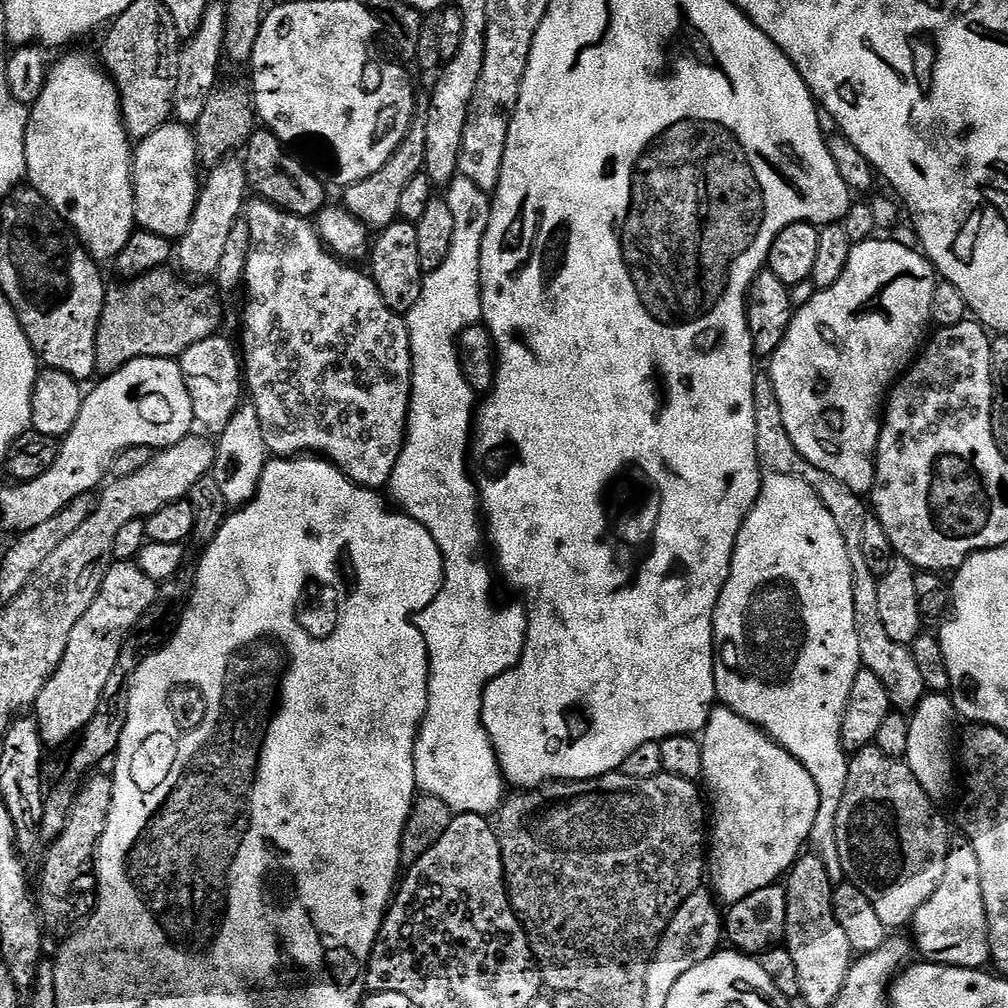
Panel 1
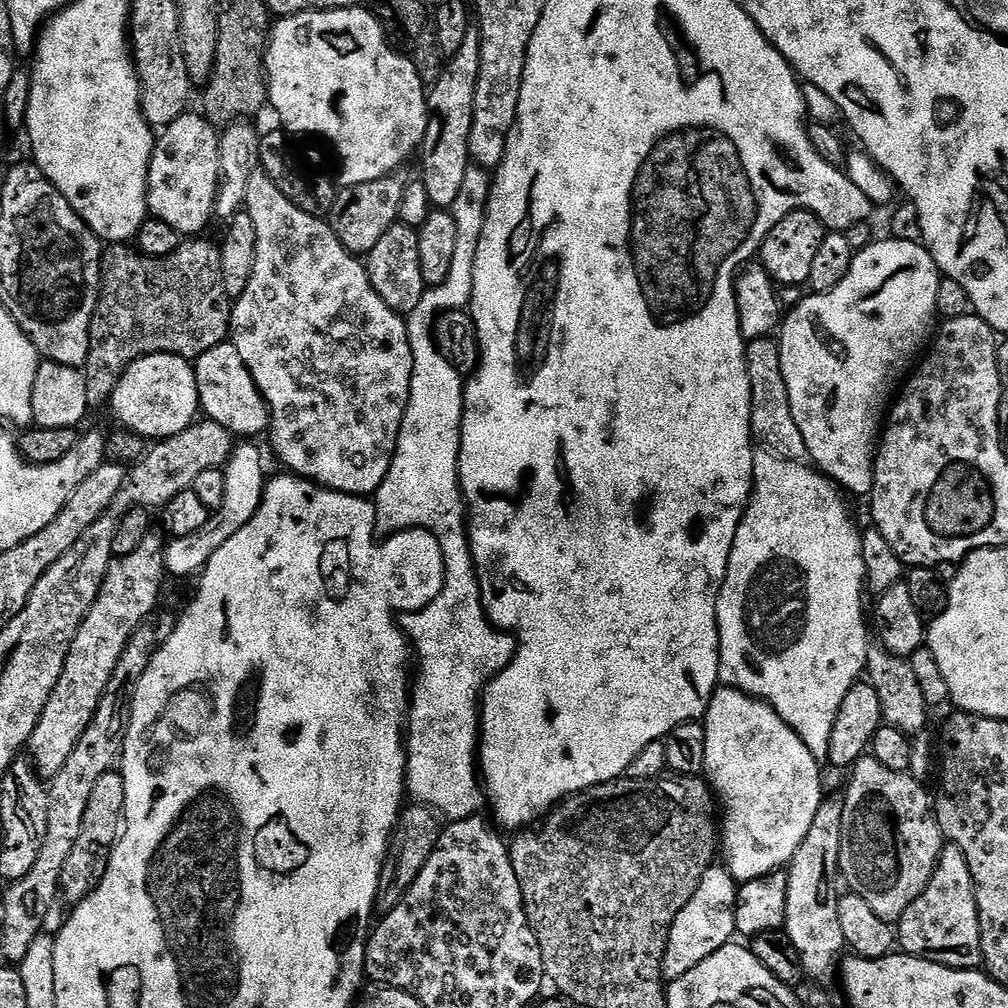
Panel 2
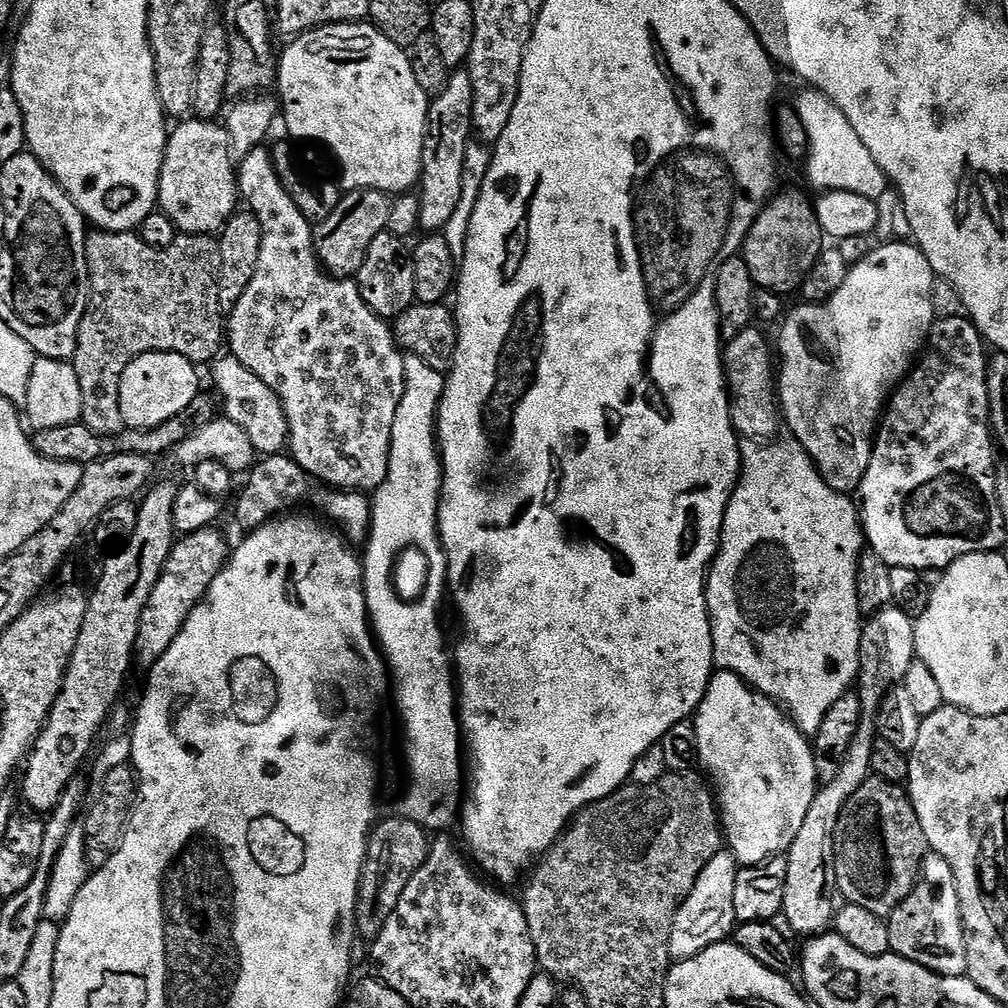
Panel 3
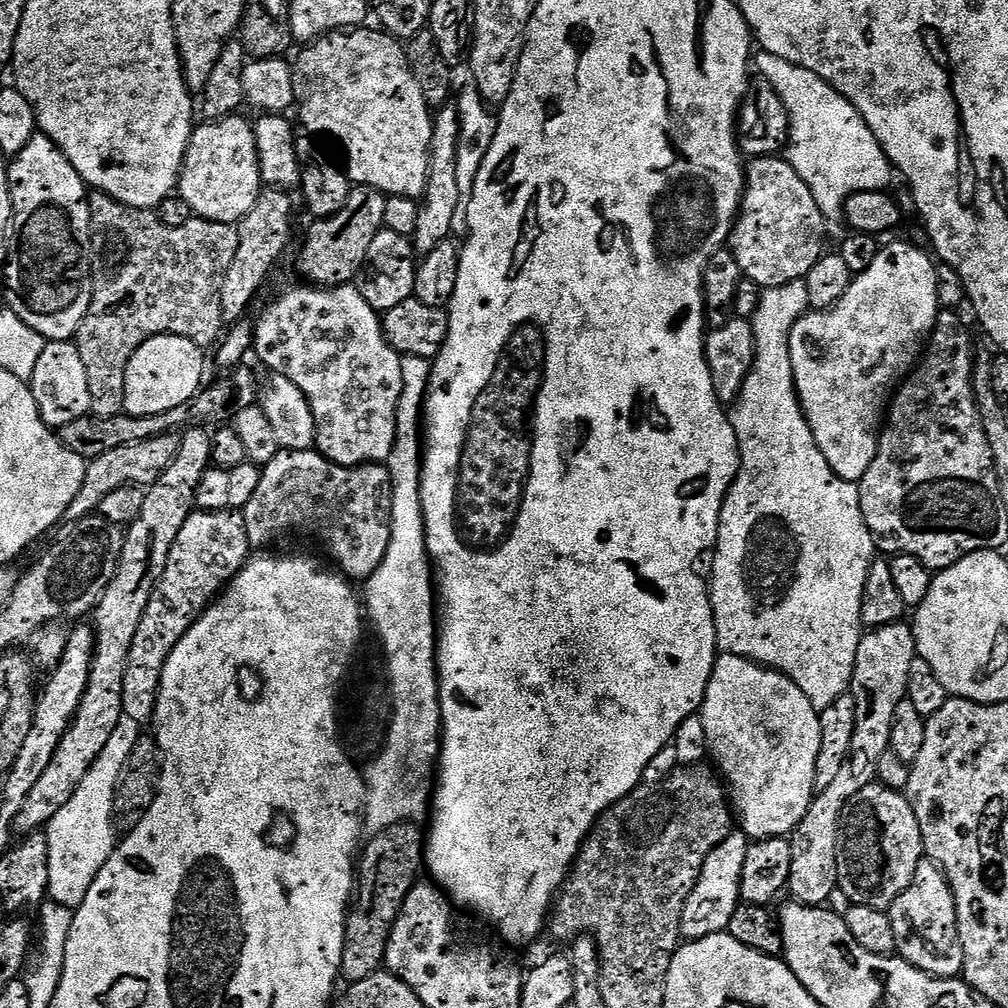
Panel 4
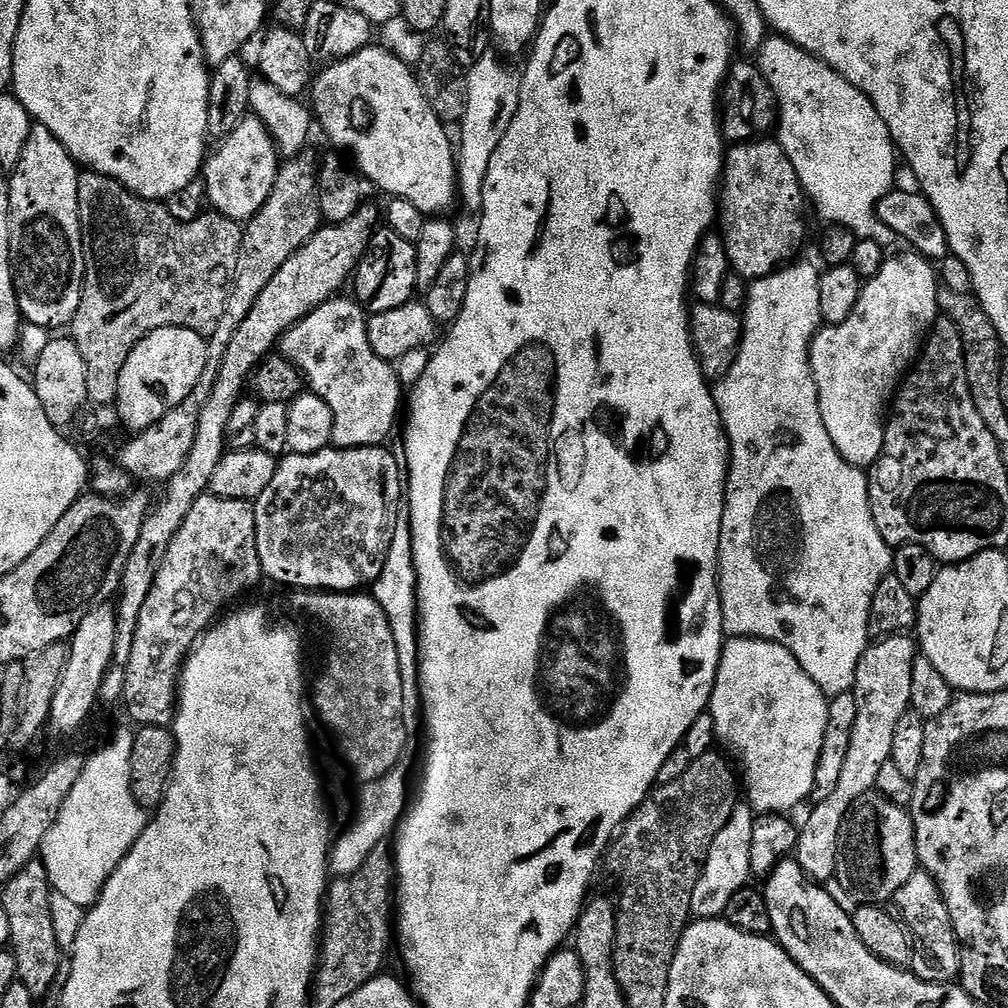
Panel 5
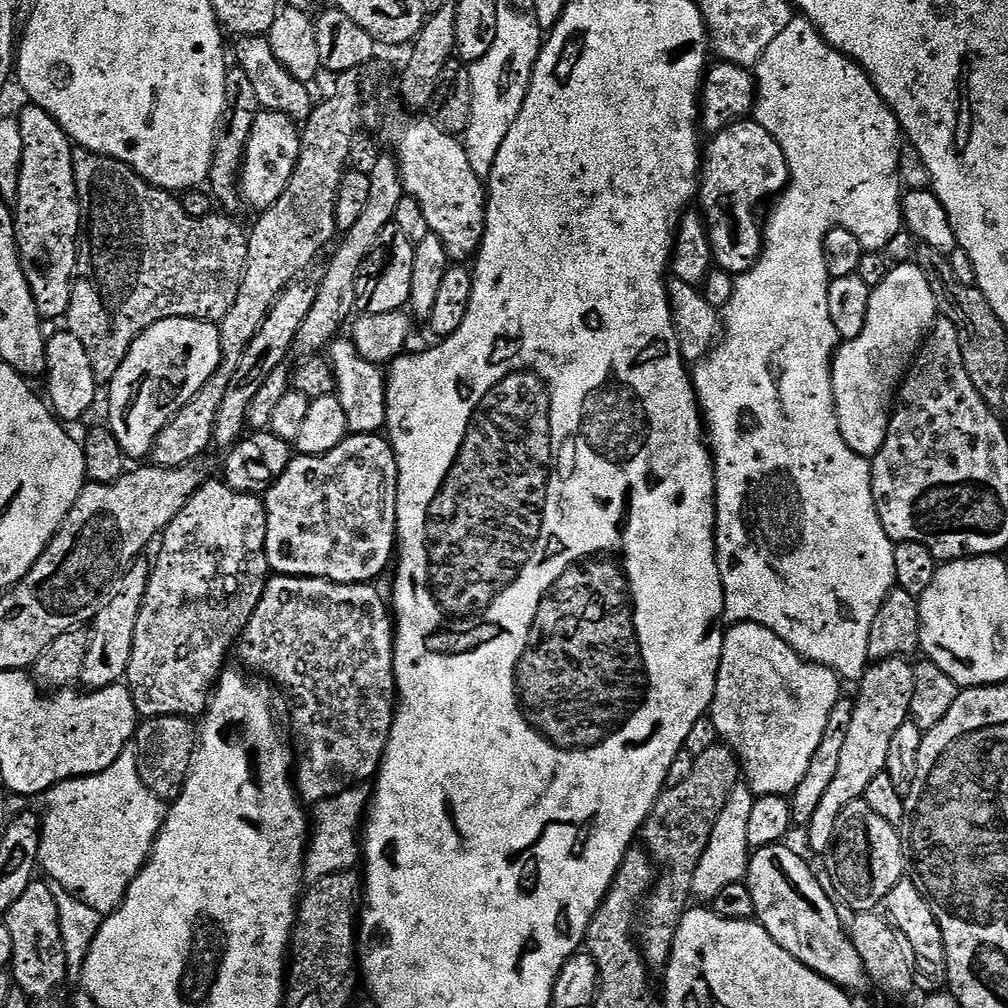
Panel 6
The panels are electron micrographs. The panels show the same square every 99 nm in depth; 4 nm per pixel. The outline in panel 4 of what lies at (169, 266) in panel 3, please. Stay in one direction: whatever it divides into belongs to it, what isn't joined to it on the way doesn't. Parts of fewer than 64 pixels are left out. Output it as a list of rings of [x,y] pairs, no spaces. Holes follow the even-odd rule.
[[[97,191],[91,193],[88,205],[92,211],[92,301],[86,310],[86,318],[75,334],[74,343],[78,354],[82,354],[82,363],[86,366],[86,382],[90,382],[91,415],[118,416],[124,412],[124,371],[132,355],[147,340],[155,336],[181,336],[182,338],[190,338],[190,342],[208,350],[221,339],[226,328],[222,314],[222,290],[224,289],[224,279],[230,270],[230,262],[234,262],[234,254],[238,254],[240,230],[235,224],[219,224],[199,218],[193,218],[181,228],[166,226],[166,222],[162,222],[155,211],[125,208],[123,204],[117,204],[115,200],[109,200],[104,193]]]

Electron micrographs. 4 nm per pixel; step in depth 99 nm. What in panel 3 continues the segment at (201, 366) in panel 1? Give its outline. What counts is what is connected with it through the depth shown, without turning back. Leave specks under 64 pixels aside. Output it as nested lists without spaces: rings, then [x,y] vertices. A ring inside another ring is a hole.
[[[221,355],[214,363],[214,382],[226,408],[227,419],[238,422],[250,434],[250,440],[260,454],[280,454],[289,447],[288,415],[276,391],[249,370],[237,356]]]

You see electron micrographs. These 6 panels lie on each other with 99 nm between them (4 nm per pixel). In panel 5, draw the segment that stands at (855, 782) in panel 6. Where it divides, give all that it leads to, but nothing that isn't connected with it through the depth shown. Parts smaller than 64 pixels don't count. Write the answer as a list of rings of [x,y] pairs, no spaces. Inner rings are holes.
[[[901,634],[885,636],[869,643],[858,662],[856,681],[852,687],[858,702],[858,722],[854,722],[854,734],[850,734],[850,750],[846,753],[846,763],[842,765],[842,775],[830,798],[815,805],[816,809],[809,814],[804,828],[802,824],[799,829],[796,841],[794,859],[813,881],[828,882],[824,880],[831,881],[835,877],[842,822],[852,803],[875,789],[882,766],[891,761],[894,730],[912,706],[910,674],[917,655],[917,641],[911,635]]]

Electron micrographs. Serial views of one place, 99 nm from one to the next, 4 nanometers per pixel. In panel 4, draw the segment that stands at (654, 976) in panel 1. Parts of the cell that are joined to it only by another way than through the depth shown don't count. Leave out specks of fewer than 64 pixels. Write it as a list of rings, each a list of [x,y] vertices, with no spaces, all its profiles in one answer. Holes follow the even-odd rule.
[[[733,830],[706,858],[706,862],[702,866],[702,874],[698,878],[690,898],[684,904],[680,935],[685,941],[706,938],[710,934],[727,929],[736,908],[742,903],[740,883],[749,847],[750,841],[743,831]]]

